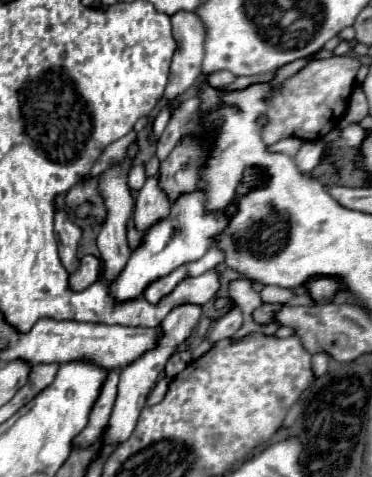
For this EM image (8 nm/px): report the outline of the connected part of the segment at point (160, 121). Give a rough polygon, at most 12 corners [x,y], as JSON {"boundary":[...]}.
{"boundary":[[163,111],[153,121],[151,141],[161,137],[163,129],[169,123],[171,111]]}

